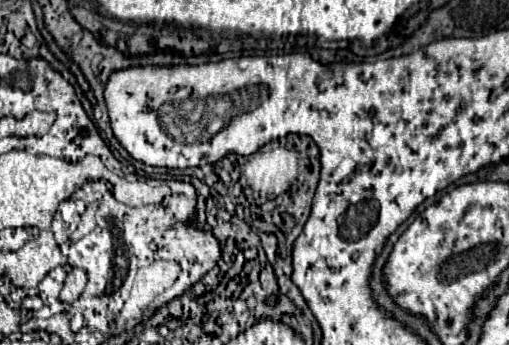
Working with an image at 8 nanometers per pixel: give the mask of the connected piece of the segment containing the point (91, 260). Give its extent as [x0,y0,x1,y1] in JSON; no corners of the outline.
[48,179,220,314]

